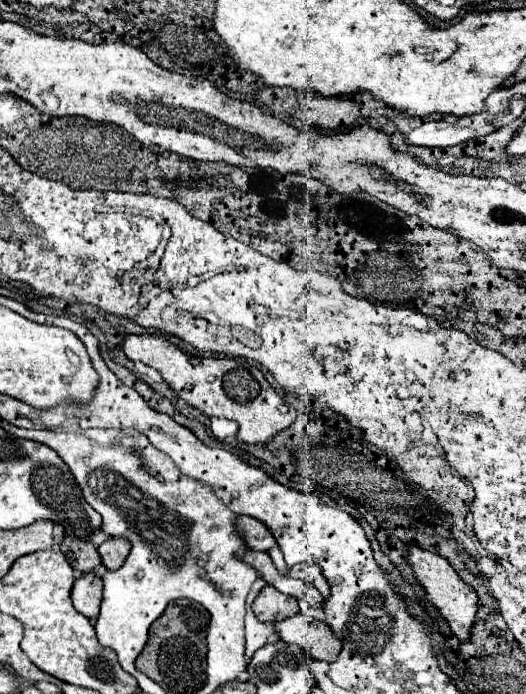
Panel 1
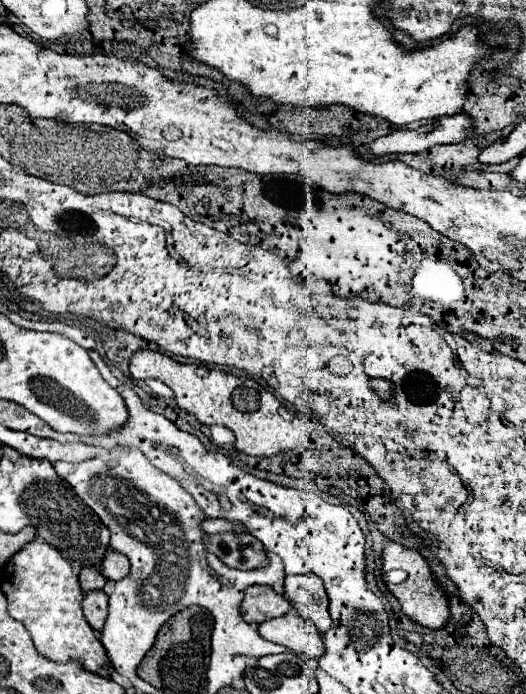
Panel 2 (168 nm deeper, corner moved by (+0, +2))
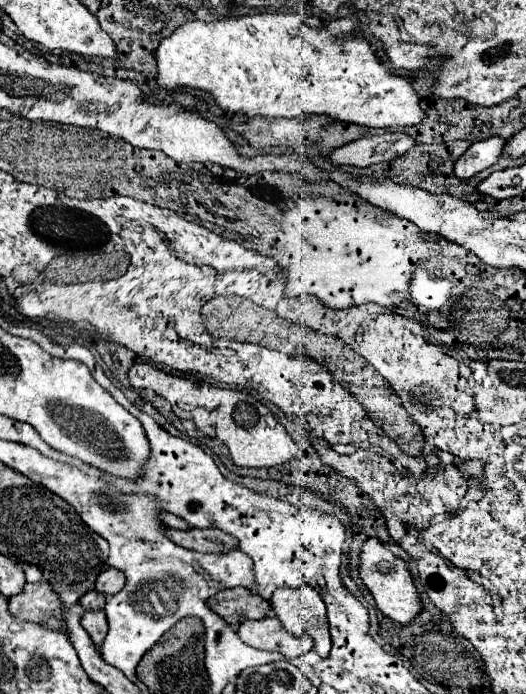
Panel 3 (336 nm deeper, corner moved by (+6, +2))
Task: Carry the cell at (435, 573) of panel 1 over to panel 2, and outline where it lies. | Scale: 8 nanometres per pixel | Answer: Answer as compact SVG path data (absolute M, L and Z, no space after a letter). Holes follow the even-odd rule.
M388 543L384 553L382 553L382 559L384 559L384 571L392 571L392 569L402 569L408 573L408 579L400 585L390 585L392 593L396 595L396 599L400 601L402 605L402 613L408 615L410 619L414 619L416 623L424 625L424 627L430 627L430 629L442 629L446 623L448 623L448 617L450 617L450 601L448 601L448 595L446 591L440 587L440 583L434 579L432 571L430 571L430 565L426 563L426 559L414 551L414 549L406 549L402 547L400 543Z

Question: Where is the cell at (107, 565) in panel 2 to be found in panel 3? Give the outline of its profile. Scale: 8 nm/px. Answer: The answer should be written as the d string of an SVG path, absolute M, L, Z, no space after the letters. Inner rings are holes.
M106 569L100 573L100 577L96 579L96 591L102 595L114 595L116 591L120 591L124 587L124 573L116 571L116 569Z

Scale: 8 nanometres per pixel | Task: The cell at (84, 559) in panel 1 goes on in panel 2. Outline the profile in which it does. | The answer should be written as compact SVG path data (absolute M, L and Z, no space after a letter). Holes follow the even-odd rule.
M82 567L80 569L80 587L86 591L92 589L102 589L106 583L106 577L102 577L102 573L96 567Z

